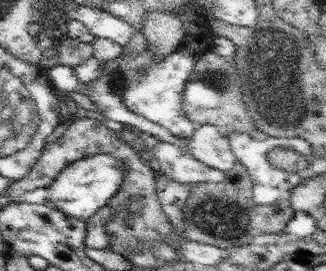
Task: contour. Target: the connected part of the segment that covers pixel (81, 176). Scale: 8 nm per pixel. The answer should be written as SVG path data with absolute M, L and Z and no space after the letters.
M98 153L93 157L84 157L64 167L59 175L53 180L51 187L46 191L46 203L64 215L81 219L87 223L99 209L107 206L109 201L119 192L126 168L123 163L116 160L110 153Z

